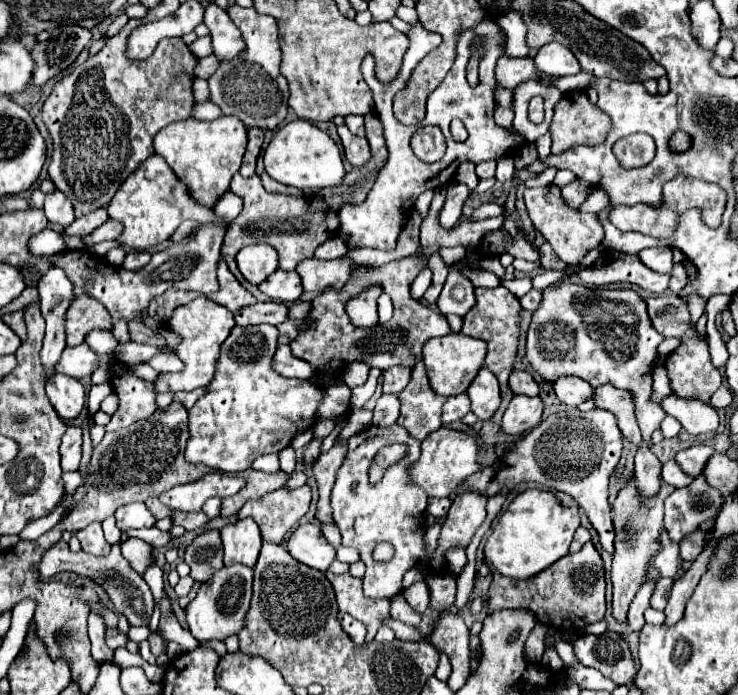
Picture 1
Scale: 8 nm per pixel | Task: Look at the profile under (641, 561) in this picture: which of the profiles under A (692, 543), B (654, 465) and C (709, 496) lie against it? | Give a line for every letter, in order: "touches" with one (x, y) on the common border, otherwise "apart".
A: apart
B: touches (640, 493)
C: touches (663, 508)

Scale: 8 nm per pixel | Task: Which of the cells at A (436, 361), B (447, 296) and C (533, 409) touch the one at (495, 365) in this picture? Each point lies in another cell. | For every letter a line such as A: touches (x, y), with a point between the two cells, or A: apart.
A: touches (482, 340)
B: touches (473, 304)
C: touches (506, 408)

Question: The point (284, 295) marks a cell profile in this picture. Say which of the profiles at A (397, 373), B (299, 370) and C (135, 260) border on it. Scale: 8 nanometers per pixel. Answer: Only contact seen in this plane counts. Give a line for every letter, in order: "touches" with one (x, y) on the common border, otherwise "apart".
A: apart
B: apart
C: apart

